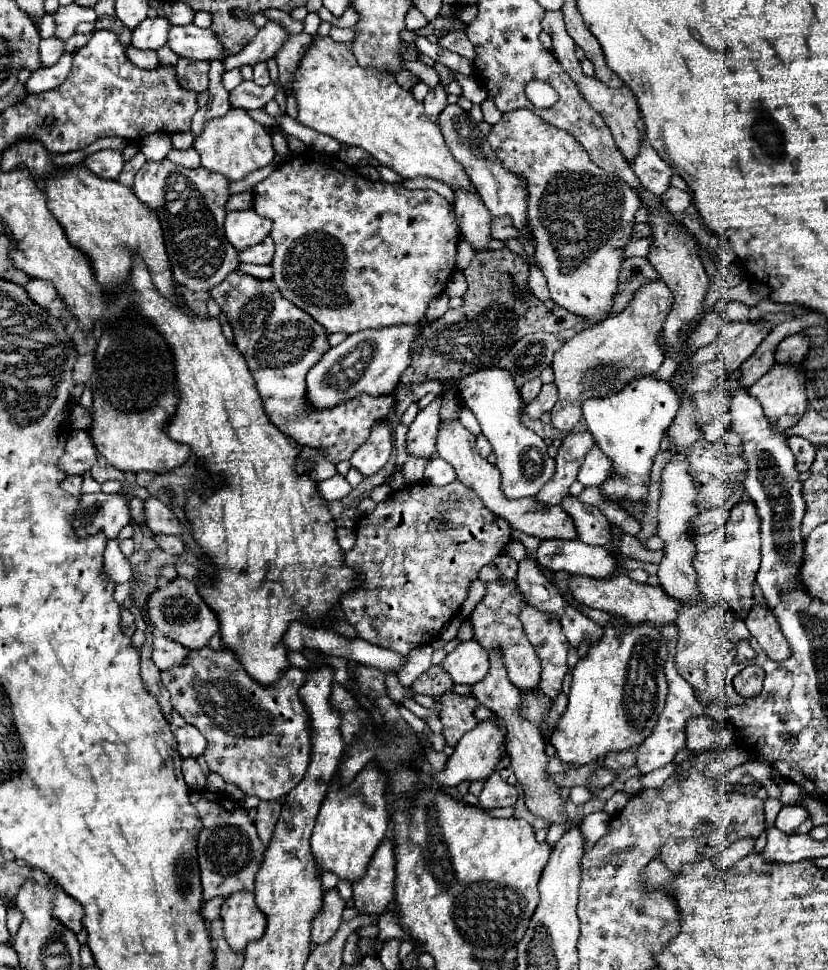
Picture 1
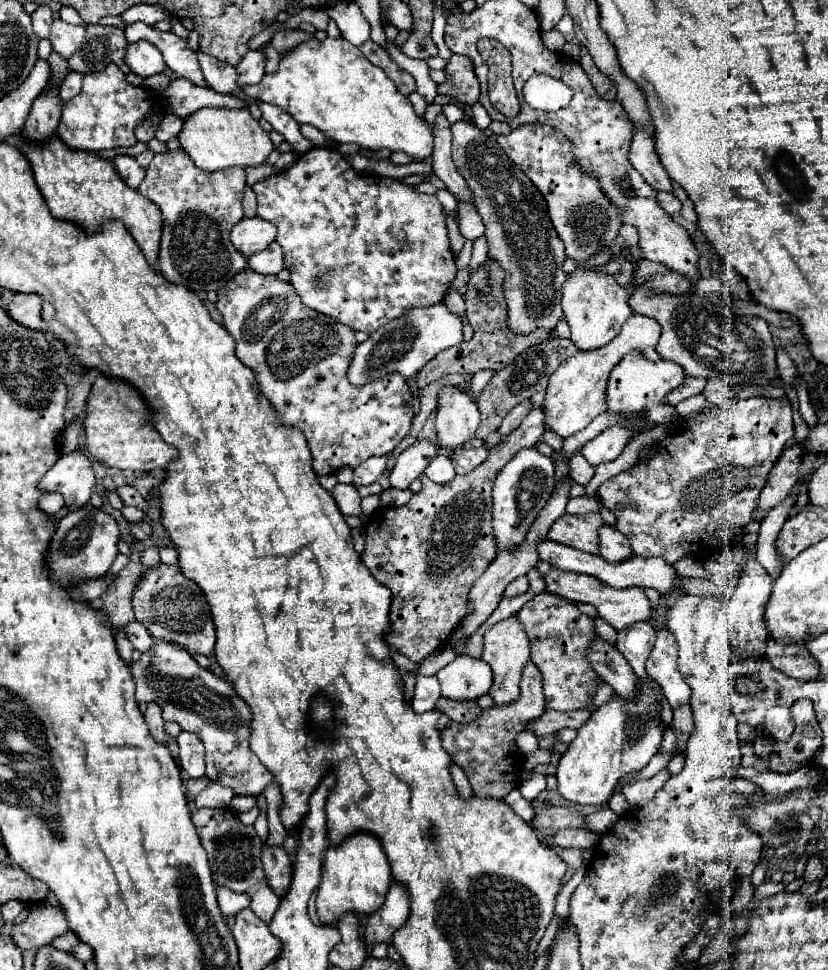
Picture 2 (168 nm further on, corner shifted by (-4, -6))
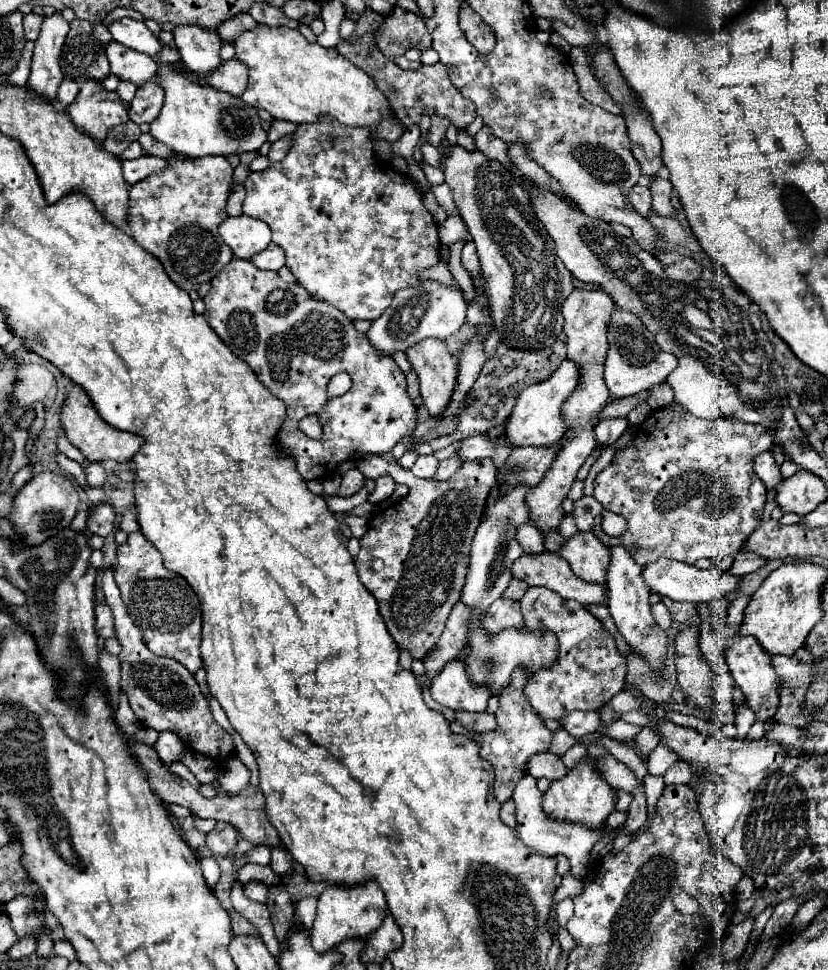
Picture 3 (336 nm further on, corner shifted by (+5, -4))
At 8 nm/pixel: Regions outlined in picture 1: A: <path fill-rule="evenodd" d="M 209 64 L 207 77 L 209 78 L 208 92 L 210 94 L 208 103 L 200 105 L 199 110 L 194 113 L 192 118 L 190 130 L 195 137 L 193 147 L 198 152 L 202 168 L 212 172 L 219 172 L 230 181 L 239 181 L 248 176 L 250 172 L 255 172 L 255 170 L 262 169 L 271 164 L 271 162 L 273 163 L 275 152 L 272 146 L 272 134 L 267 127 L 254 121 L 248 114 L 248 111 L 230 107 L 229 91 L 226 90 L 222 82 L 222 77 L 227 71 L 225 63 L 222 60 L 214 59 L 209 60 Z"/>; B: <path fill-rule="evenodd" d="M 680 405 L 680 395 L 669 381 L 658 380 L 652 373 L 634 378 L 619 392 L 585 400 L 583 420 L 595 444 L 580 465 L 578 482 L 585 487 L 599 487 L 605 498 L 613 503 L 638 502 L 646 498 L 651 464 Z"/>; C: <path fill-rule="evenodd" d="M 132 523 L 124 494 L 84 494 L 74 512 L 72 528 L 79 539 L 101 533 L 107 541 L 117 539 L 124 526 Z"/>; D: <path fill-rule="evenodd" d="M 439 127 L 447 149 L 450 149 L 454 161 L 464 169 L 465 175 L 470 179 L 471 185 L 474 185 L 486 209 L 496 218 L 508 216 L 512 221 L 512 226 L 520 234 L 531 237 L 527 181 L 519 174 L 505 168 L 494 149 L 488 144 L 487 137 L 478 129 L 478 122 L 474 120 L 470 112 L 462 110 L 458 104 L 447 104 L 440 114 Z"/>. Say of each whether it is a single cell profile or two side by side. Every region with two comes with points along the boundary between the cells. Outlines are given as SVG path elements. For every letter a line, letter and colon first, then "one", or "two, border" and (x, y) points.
A: two, border (231, 109), (218, 117), (210, 119), (196, 137)
B: two, border (595, 442), (611, 461), (610, 473), (600, 486)
C: one
D: one

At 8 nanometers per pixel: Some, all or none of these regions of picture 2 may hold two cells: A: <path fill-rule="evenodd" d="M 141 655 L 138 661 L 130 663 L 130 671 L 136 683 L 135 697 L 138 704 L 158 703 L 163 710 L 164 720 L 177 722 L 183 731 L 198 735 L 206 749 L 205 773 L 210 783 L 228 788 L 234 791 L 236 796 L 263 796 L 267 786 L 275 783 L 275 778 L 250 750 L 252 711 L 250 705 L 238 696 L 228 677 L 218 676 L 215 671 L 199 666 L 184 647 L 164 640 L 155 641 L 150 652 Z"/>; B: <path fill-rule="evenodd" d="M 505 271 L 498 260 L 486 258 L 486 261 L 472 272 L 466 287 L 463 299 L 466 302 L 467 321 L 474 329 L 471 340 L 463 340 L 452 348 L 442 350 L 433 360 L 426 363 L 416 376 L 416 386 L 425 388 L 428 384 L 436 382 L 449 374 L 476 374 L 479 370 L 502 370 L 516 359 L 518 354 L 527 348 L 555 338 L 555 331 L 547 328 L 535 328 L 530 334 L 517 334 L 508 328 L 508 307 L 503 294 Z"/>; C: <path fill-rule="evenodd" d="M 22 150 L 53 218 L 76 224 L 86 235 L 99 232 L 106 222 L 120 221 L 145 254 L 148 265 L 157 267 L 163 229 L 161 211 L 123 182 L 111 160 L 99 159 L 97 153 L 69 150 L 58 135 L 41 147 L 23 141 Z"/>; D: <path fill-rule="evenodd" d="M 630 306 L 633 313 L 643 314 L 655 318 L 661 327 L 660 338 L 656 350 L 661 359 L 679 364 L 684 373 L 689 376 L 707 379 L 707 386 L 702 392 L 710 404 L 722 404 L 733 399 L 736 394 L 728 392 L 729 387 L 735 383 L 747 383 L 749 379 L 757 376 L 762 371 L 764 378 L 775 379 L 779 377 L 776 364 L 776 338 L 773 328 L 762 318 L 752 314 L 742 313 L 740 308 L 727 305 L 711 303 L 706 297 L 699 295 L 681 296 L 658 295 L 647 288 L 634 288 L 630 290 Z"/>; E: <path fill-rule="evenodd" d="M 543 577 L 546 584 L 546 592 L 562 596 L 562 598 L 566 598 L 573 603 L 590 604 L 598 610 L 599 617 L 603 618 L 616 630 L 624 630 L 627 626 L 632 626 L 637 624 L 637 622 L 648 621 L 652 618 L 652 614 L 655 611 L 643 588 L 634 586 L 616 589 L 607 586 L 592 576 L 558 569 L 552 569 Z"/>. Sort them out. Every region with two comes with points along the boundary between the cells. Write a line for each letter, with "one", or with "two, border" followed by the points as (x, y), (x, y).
A: one
B: one
C: one
D: one
E: one

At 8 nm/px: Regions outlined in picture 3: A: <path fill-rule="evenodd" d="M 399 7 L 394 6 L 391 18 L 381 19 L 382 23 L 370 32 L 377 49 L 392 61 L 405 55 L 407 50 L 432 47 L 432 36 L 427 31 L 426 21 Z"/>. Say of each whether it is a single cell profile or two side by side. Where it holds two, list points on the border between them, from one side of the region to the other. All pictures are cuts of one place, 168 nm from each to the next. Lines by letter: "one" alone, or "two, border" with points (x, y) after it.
A: one

